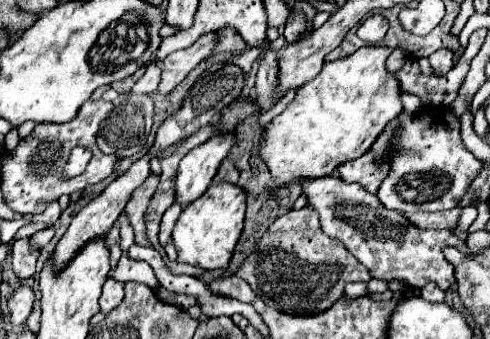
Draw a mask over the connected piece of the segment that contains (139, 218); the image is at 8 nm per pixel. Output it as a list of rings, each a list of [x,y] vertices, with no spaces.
[[[151,173],[141,187],[137,187],[133,193],[131,193],[131,199],[125,207],[125,213],[135,229],[135,243],[137,245],[145,245],[149,247],[149,241],[147,241],[147,233],[145,233],[145,211],[147,211],[147,205],[151,201],[151,197],[155,195],[157,191],[157,185],[159,185],[159,175]]]

